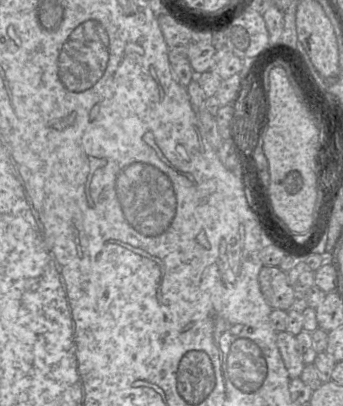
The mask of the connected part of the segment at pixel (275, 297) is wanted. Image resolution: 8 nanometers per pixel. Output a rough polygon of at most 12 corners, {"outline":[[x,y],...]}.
{"outline":[[263,265],[261,292],[273,309],[290,310],[295,291],[287,273]]}

